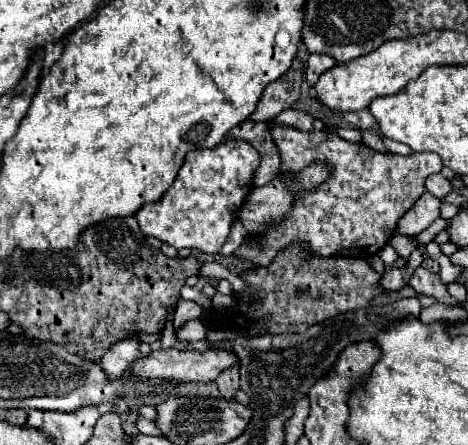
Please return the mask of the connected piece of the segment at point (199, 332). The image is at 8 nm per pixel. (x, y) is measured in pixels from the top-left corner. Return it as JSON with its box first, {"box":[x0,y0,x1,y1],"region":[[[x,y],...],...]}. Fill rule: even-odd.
{"box":[174,319,206,341],"region":[[[202,319],[186,321],[180,329],[174,329],[174,337],[178,341],[202,341],[206,339],[206,325],[202,323]]]}

